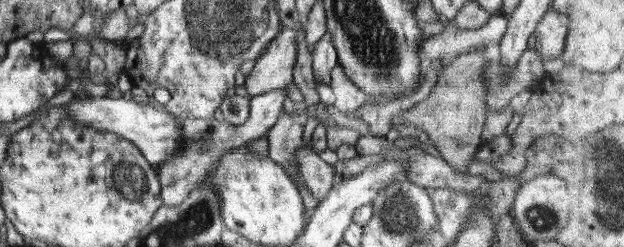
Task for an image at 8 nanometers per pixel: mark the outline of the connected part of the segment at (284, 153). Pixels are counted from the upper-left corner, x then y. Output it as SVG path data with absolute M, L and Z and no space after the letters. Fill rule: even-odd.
M284 113L279 115L277 122L267 132L268 158L284 168L286 174L294 180L295 186L302 195L302 201L304 201L304 216L310 218L314 208L318 205L318 200L314 196L310 196L310 192L306 190L306 186L300 180L298 166L293 164L293 153L296 149L305 146L302 140L304 124L306 124L304 116Z

